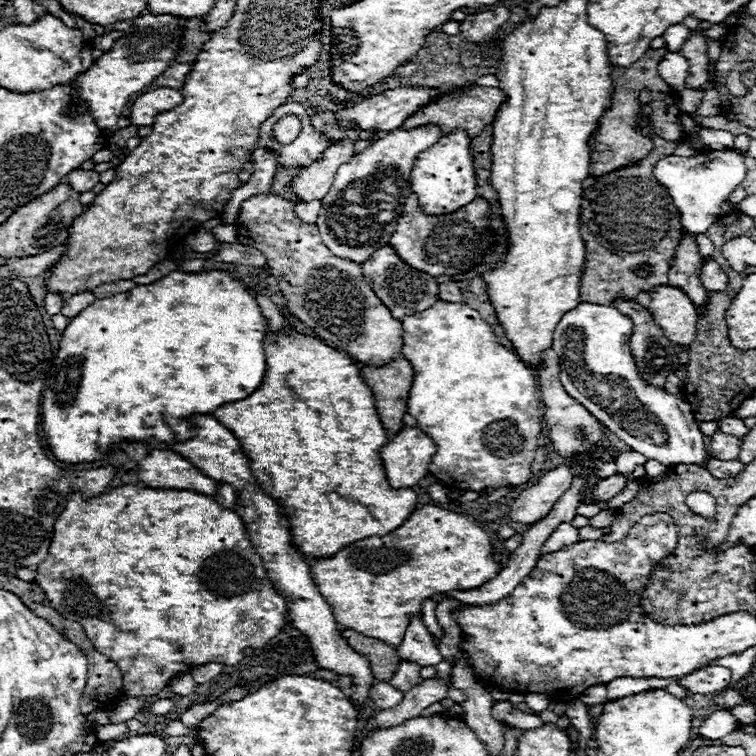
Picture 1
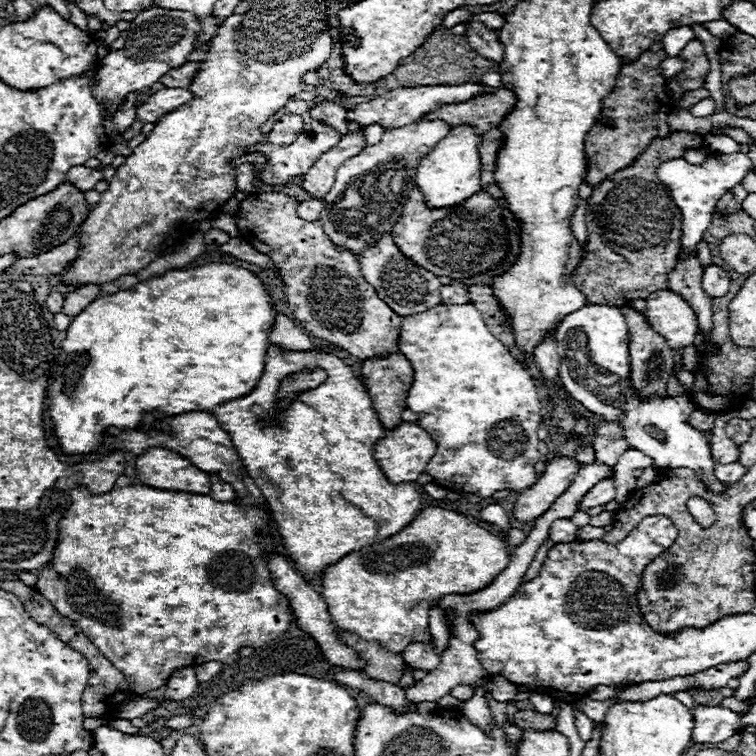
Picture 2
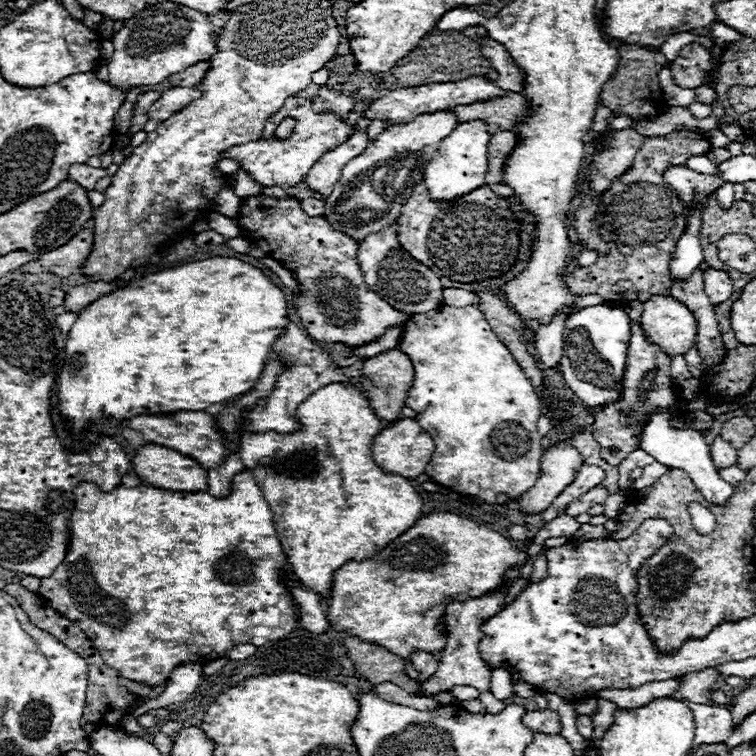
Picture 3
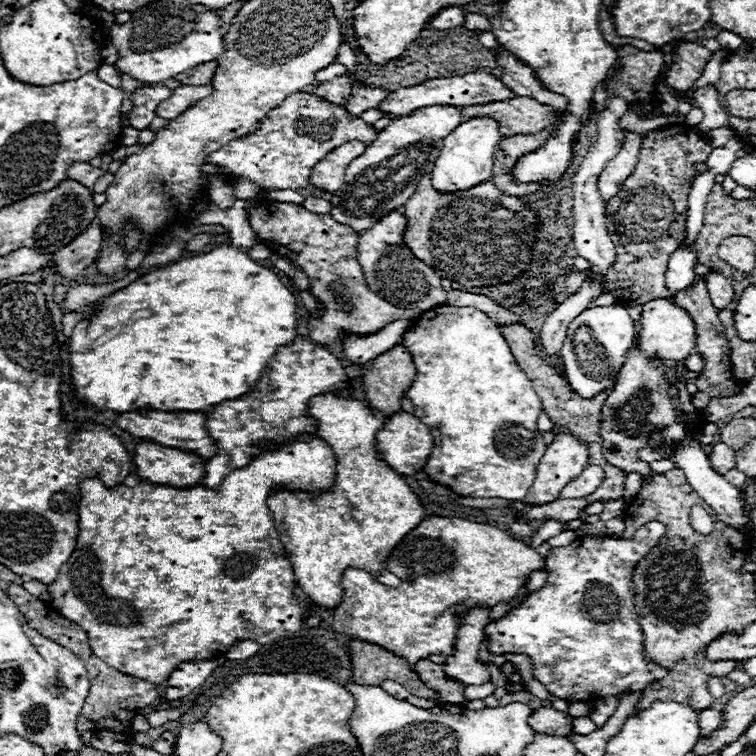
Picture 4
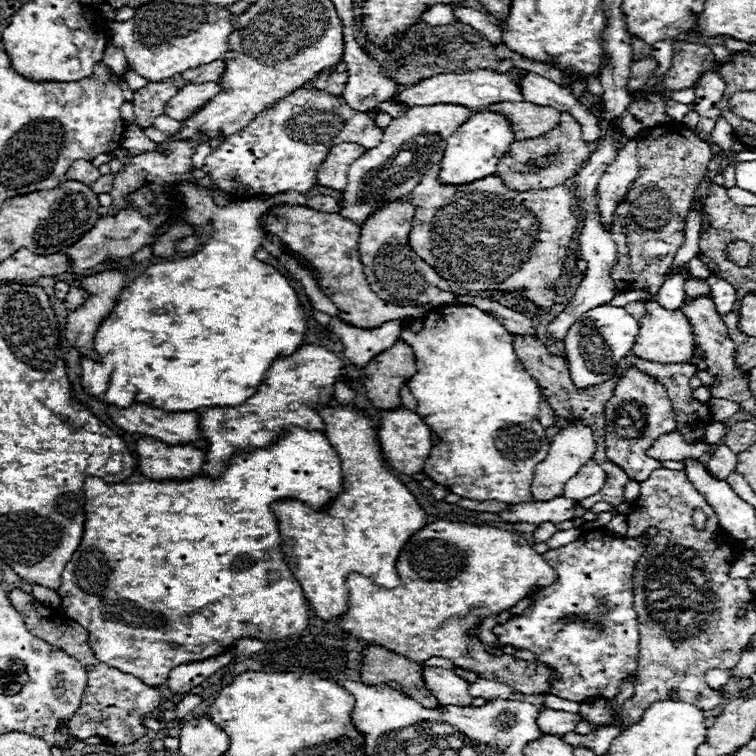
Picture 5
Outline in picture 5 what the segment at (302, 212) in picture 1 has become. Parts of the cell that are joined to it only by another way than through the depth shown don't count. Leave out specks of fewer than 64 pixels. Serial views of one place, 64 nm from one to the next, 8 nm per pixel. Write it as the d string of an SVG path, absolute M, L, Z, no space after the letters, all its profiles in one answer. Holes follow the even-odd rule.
M316 196L316 198L310 198L308 200L308 206L314 208L314 210L320 210L320 212L326 212L326 214L332 214L332 212L340 212L340 202L332 196Z

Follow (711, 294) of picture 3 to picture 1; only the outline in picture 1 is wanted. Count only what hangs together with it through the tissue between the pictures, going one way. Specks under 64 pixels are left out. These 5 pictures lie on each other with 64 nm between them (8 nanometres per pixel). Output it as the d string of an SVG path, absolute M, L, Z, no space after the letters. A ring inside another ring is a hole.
M712 258L704 260L704 264L702 264L702 286L708 292L722 292L728 286L726 272Z

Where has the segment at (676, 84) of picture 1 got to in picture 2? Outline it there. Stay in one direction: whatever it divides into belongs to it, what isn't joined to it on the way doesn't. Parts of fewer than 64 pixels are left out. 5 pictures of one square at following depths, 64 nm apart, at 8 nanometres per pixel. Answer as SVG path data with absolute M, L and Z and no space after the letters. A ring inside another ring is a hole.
M666 58L666 60L660 64L660 72L662 72L666 78L676 78L676 74L682 72L682 60L678 60L678 58Z

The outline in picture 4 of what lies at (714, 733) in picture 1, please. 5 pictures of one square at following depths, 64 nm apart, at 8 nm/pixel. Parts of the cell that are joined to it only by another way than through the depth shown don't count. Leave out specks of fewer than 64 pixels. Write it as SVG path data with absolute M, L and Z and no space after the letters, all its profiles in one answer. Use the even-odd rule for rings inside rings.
M708 708L708 710L700 710L700 726L702 726L702 736L710 736L716 728L720 728L722 724L722 712Z

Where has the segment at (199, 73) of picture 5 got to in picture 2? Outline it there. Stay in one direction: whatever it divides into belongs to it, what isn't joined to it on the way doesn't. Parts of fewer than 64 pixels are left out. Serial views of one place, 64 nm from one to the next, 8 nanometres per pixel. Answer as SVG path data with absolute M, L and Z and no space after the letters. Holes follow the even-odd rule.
M188 62L188 64L184 64L184 68L176 68L174 72L170 72L168 76L164 76L160 82L164 84L164 86L180 86L180 88L188 88L190 84L192 84L192 78L198 74L198 70L200 70L200 62Z

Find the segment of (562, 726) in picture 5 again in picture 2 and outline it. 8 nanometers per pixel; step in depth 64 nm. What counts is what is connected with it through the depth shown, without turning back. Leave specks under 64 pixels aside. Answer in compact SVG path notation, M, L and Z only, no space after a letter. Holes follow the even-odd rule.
M520 710L516 714L516 726L524 730L556 730L556 714L540 714L534 710Z

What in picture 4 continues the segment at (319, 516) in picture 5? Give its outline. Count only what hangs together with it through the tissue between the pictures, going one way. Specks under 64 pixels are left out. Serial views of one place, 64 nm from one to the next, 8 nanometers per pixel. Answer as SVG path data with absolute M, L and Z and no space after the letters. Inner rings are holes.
M330 392L324 396L314 396L308 402L308 412L312 412L312 416L320 420L320 432L316 432L316 436L326 440L334 448L334 454L338 458L338 482L334 482L332 490L322 492L316 498L310 498L302 492L274 492L268 498L268 508L274 514L274 524L280 534L284 552L292 562L298 586L312 600L314 606L334 610L336 604L342 602L342 574L346 568L362 568L372 574L380 584L400 586L400 580L388 570L386 560L390 558L396 544L424 520L424 510L412 488L392 468L388 468L386 462L378 458L376 432L380 430L382 420L376 418L370 408L366 408L360 400L336 398L334 392Z

